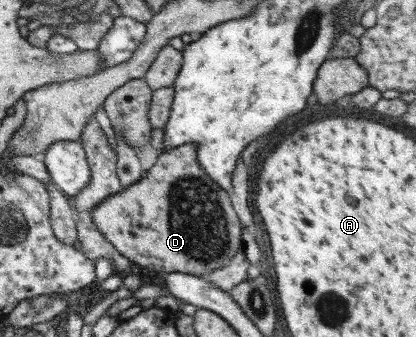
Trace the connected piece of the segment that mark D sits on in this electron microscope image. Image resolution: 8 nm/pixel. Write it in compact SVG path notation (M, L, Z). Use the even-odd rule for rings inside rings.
M187 143L163 151L144 178L92 208L95 228L134 264L159 272L182 272L201 277L203 272L213 272L229 264L232 256L242 250L239 218L231 208L229 194L199 166L197 147L195 143Z

